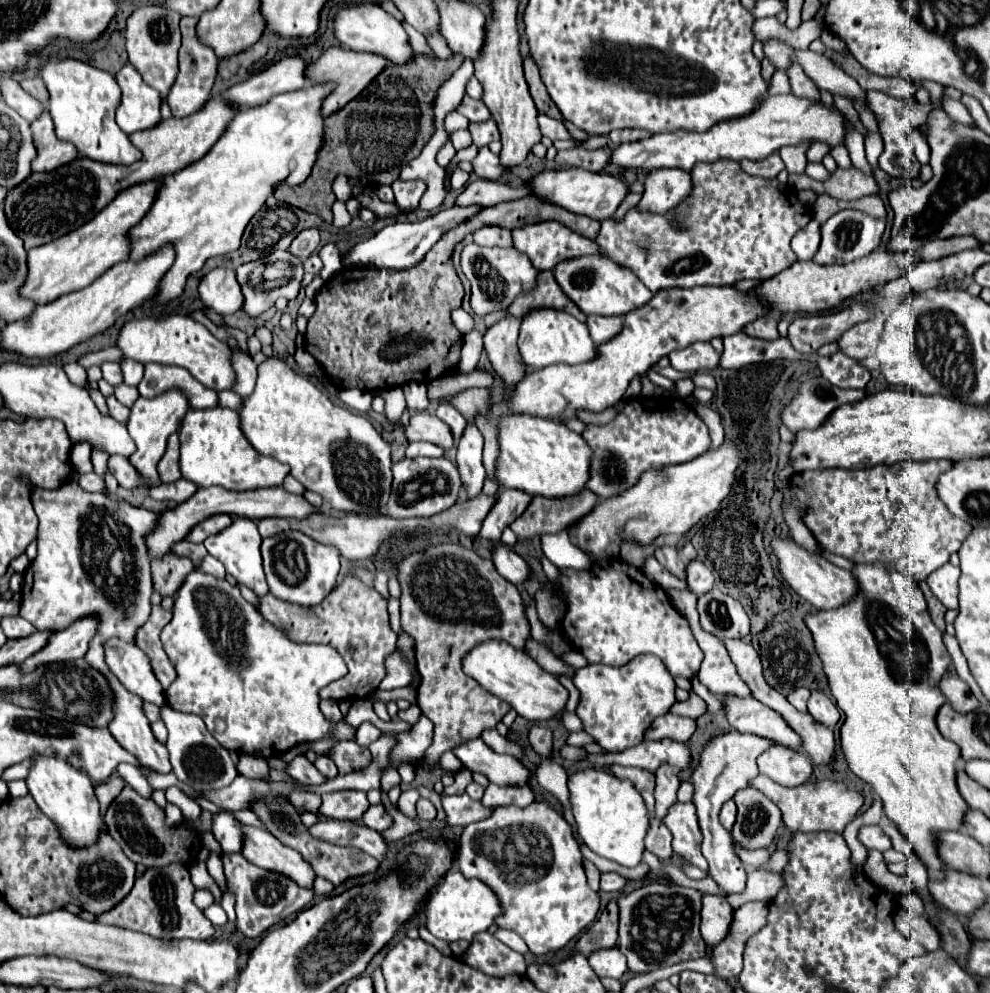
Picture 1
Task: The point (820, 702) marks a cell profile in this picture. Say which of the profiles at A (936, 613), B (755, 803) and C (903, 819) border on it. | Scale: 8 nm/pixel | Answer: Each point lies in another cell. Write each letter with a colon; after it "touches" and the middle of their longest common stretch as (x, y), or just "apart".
A: apart
B: apart
C: touches (834, 702)

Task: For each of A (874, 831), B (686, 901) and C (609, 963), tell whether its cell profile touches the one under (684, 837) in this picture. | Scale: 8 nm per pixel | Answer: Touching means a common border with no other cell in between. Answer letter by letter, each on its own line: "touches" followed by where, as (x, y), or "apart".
A: apart
B: apart
C: apart

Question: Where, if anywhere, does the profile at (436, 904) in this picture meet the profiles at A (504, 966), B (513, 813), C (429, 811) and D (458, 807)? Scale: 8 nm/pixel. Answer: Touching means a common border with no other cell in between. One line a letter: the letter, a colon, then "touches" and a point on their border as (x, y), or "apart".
A: touches (477, 933)
B: touches (487, 886)
C: apart
D: apart

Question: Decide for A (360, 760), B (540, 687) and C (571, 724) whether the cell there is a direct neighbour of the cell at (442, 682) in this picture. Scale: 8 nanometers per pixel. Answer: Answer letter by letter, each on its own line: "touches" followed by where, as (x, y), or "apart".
A: apart
B: touches (475, 680)
C: apart

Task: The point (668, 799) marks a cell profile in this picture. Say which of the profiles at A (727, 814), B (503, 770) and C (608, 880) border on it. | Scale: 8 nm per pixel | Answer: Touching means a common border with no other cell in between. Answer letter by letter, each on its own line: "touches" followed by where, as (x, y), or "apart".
A: apart
B: apart
C: apart

